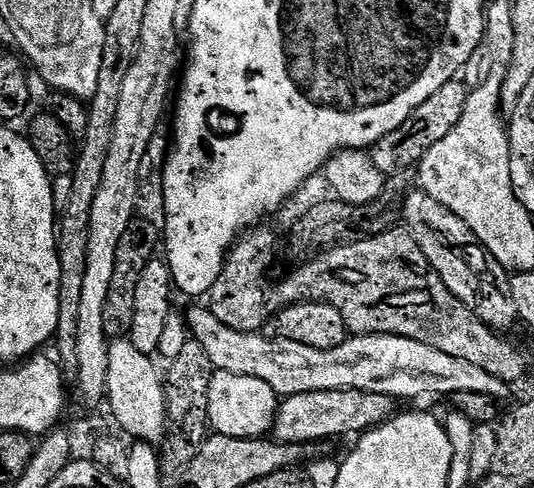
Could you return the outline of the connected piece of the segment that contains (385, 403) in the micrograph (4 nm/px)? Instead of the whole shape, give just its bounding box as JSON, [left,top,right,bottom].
[271,391,394,443]

